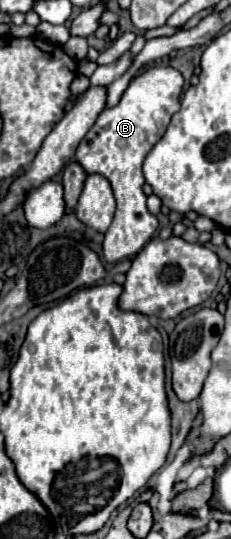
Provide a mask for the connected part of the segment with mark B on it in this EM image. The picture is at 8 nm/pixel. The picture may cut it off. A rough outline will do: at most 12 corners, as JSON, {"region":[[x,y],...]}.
{"region":[[153,66],[105,108],[75,160],[117,200],[103,256],[155,234],[143,160],[179,110],[183,76]]}

